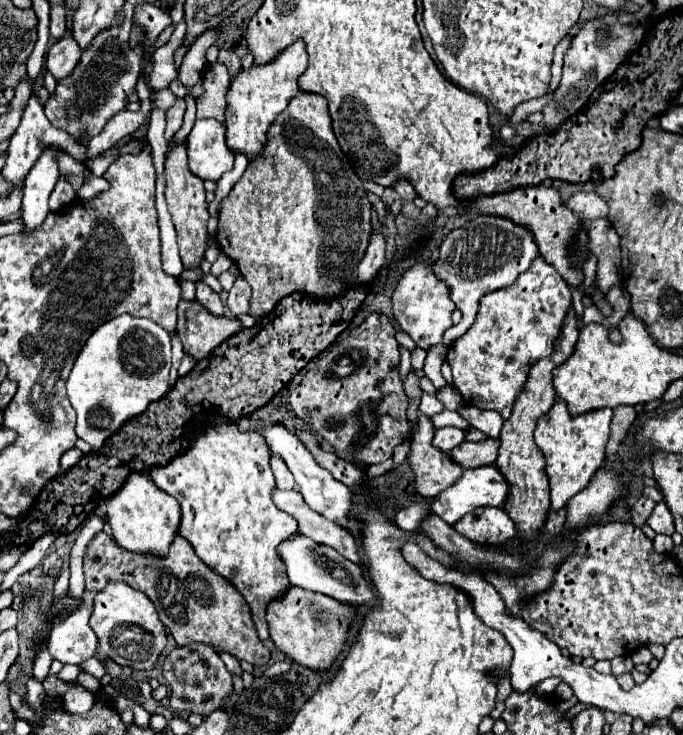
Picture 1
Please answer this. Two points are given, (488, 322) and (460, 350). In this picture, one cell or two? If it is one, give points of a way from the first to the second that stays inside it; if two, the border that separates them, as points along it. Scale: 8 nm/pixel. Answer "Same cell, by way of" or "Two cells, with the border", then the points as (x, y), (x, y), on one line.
Same cell, by way of (477, 331)

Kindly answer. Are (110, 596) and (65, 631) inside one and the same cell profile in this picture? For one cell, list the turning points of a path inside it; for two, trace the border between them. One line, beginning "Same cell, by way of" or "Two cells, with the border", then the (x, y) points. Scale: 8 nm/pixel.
Two cells, with the border (93, 604), (93, 612), (92, 617), (90, 618), (90, 626), (92, 627), (92, 630), (94, 630), (96, 636), (98, 637), (97, 651)

